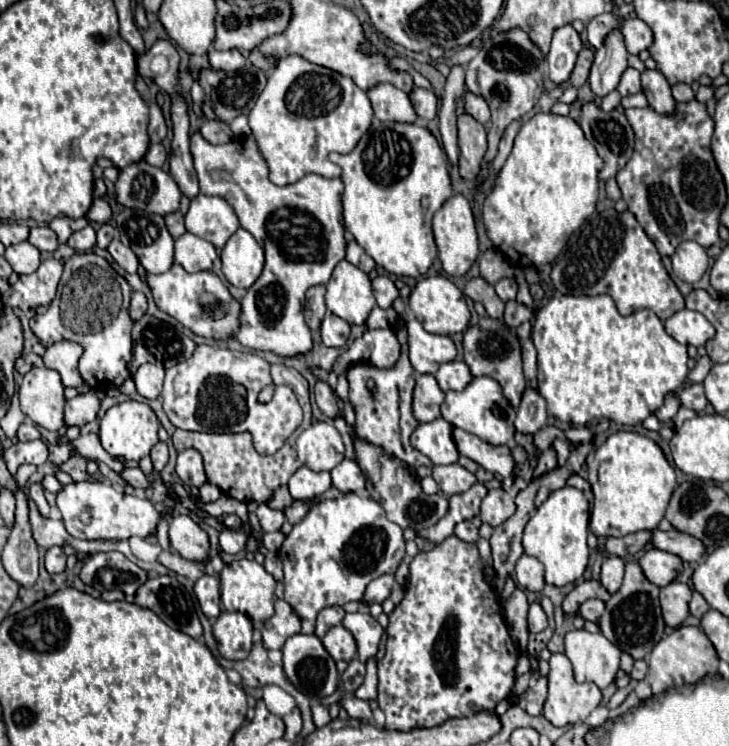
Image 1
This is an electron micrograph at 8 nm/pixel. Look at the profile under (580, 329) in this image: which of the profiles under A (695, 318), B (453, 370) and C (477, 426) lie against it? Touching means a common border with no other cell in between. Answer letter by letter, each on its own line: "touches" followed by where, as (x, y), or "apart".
A: touches (672, 336)
B: apart
C: apart

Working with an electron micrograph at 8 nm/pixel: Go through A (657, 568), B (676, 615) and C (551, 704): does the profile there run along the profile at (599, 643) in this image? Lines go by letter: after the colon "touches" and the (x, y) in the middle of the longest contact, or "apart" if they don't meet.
A: apart
B: apart
C: touches (575, 677)

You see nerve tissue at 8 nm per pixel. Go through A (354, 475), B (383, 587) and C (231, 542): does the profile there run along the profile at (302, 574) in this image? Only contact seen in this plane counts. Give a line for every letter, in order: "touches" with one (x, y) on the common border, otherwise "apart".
A: touches (354, 492)
B: touches (373, 580)
C: apart

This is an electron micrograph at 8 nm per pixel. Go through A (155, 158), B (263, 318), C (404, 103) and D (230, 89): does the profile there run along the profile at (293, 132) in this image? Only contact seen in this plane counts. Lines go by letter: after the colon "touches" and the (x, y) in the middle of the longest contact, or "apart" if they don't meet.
A: apart
B: touches (289, 183)
C: touches (371, 104)
D: touches (259, 95)

